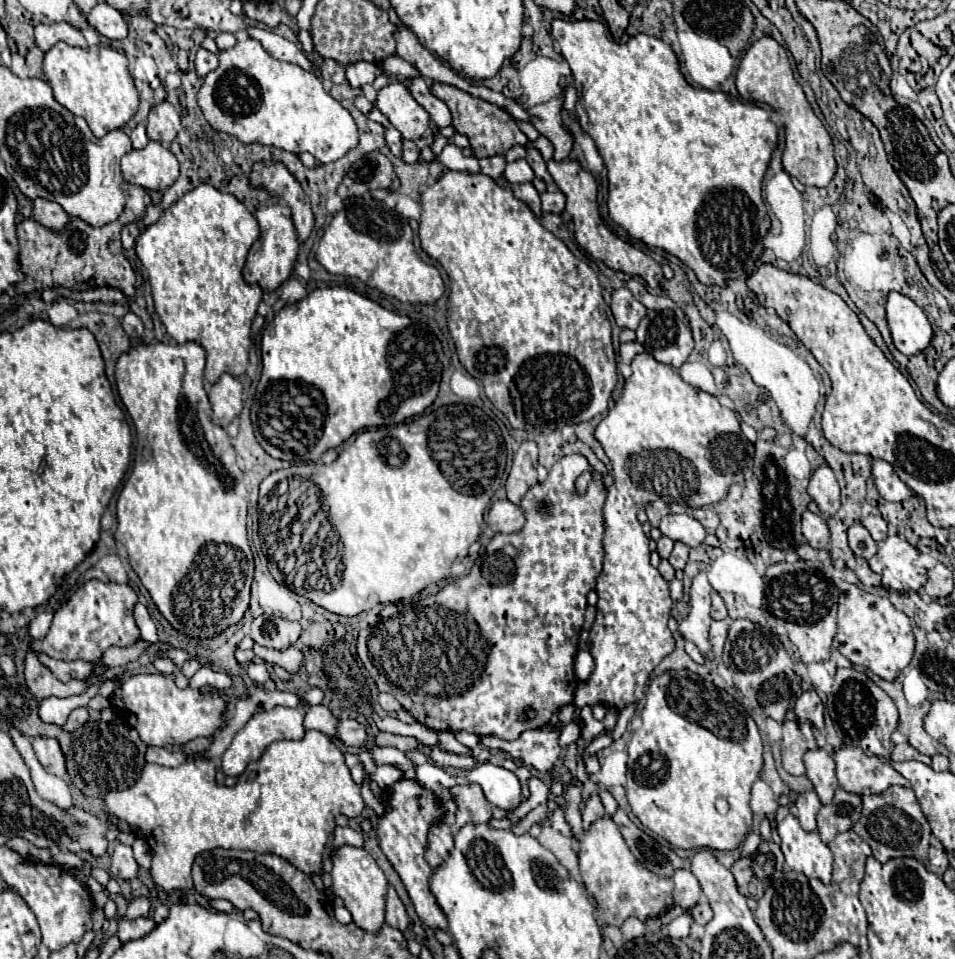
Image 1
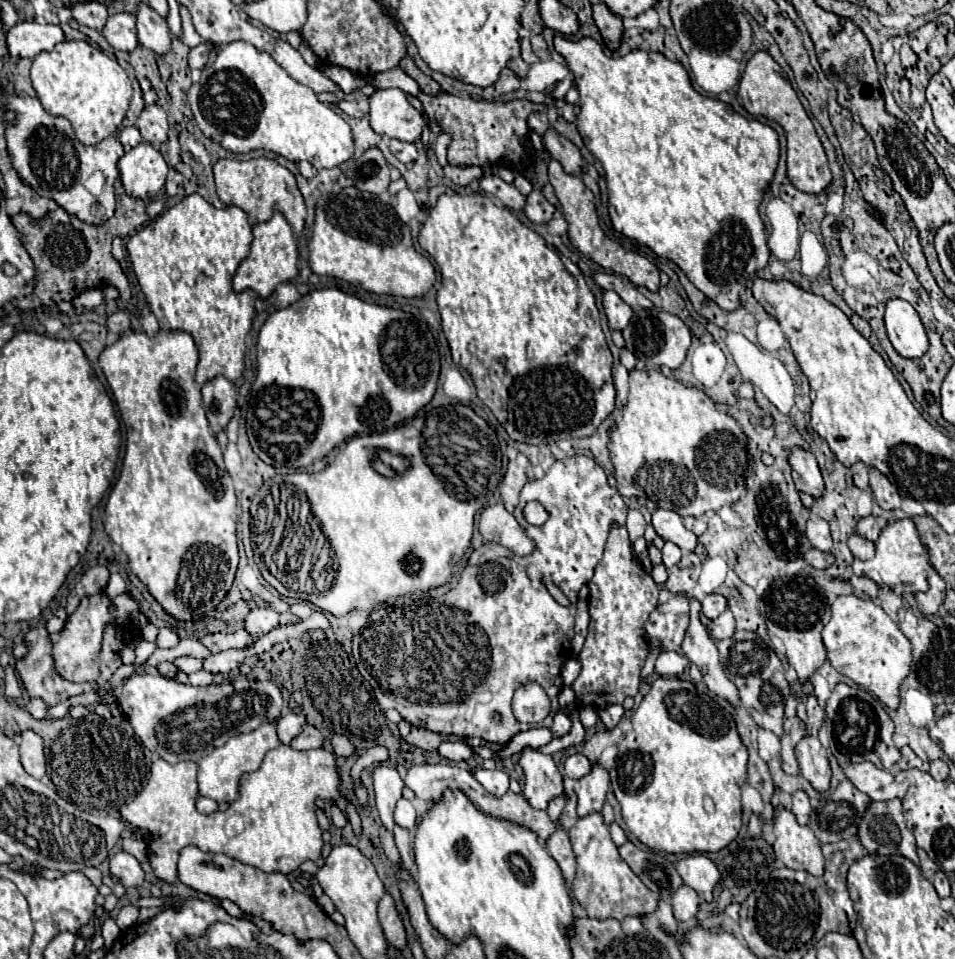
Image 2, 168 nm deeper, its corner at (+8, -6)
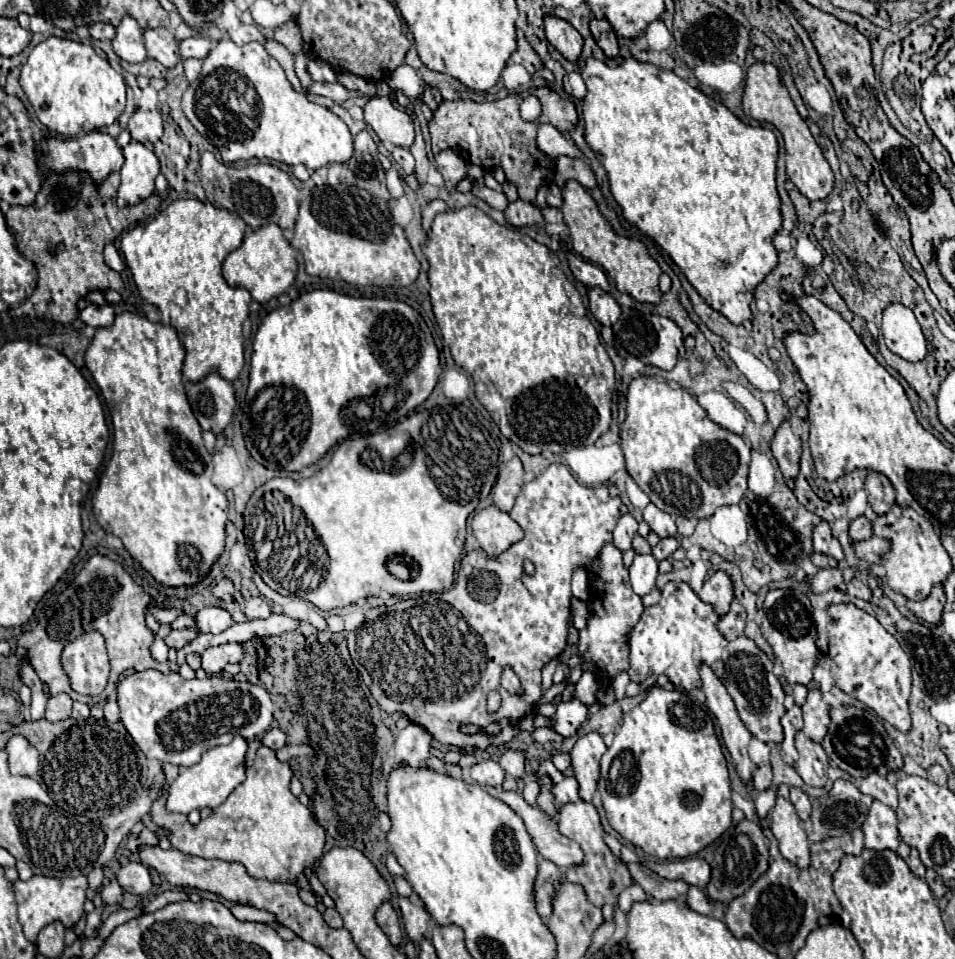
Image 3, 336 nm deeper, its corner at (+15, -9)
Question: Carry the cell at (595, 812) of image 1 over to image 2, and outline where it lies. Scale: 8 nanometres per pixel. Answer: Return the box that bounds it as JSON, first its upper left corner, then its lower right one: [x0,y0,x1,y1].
[575,763,609,815]

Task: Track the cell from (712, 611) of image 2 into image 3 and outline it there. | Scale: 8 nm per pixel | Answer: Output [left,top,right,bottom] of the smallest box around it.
[698,572,734,616]

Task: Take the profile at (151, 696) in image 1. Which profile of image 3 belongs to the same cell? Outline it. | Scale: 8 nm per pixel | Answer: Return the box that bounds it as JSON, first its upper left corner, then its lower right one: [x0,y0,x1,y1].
[118,670,274,768]

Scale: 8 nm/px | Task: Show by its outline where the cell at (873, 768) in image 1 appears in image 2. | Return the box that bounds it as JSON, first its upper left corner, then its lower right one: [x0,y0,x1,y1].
[843,763,905,801]

